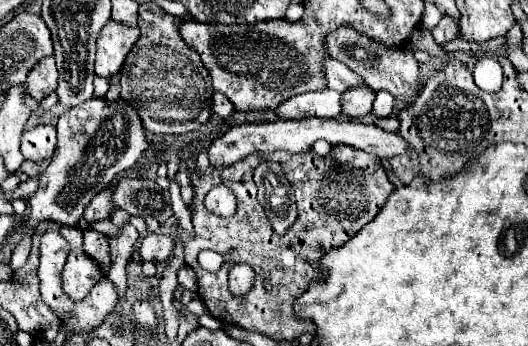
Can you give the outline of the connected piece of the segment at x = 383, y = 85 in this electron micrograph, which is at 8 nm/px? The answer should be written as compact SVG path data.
M338 29L336 33L330 33L326 49L336 61L342 61L346 67L356 71L374 91L388 91L400 105L412 105L416 101L422 85L418 79L418 61L410 49L384 49L384 45L376 45L376 41L368 41L368 37L360 37L354 29Z

